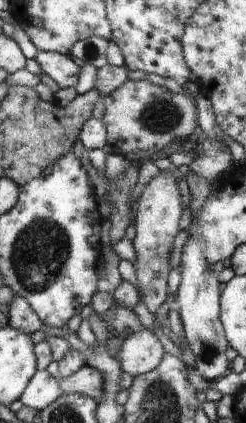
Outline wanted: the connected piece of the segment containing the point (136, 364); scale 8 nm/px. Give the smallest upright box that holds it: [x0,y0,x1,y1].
[119,328,165,378]

